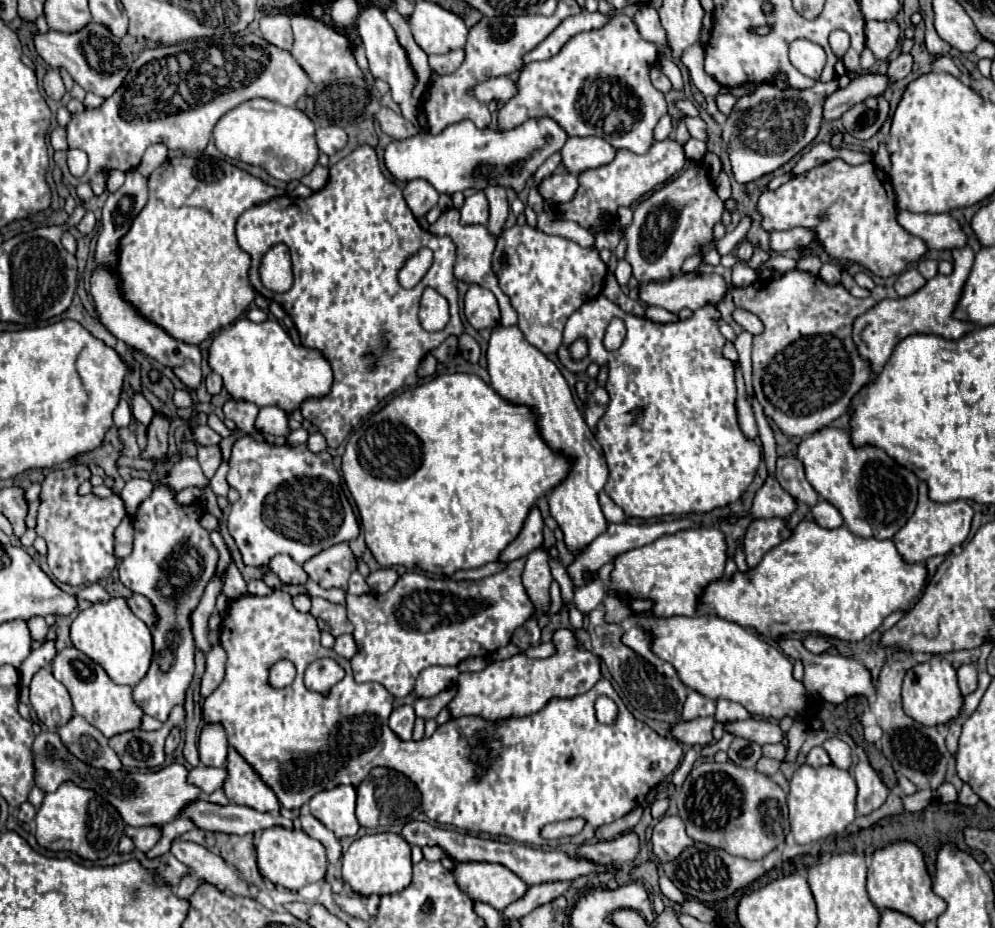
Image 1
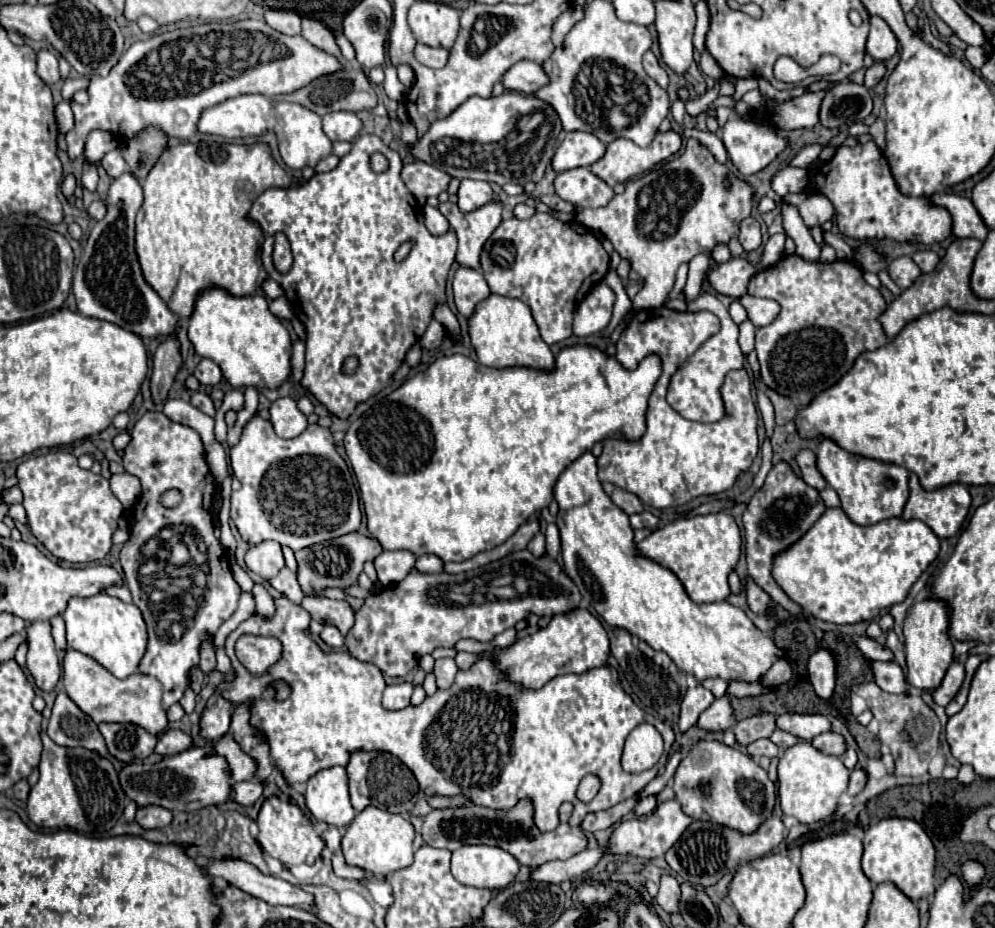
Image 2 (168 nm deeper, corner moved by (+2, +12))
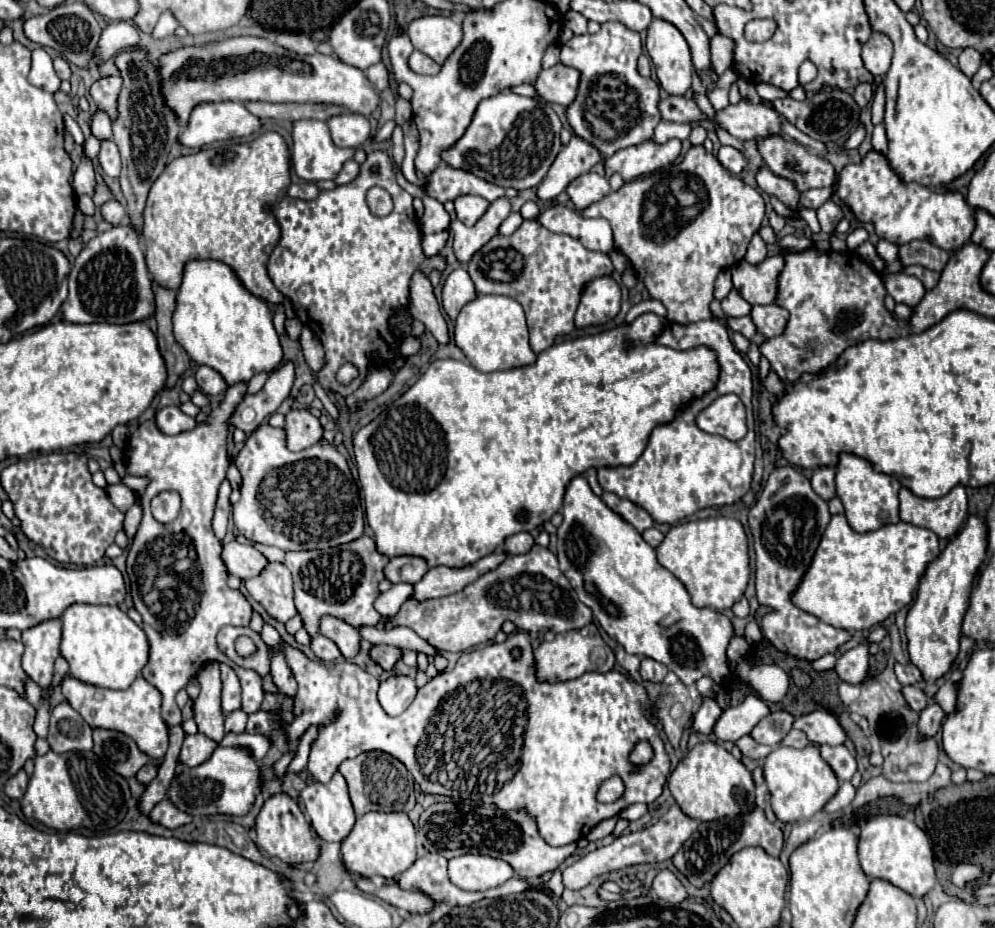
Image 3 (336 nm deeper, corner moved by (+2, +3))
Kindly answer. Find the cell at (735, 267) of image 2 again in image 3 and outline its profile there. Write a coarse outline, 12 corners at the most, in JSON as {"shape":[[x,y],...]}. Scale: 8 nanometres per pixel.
{"shape":[[784,258],[734,264],[734,290],[748,304],[772,304]]}

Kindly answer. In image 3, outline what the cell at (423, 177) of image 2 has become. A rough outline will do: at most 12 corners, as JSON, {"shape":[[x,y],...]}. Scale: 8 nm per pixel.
{"shape":[[440,164],[422,190],[438,202],[476,194],[494,202],[504,188]]}

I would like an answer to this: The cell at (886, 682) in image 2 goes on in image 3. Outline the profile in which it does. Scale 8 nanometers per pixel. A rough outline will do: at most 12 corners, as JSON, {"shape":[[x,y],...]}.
{"shape":[[918,684],[902,686],[902,696],[916,712],[926,708],[926,694]]}

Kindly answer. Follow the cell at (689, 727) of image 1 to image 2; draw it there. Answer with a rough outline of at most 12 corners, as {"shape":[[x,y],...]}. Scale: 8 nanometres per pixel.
{"shape":[[730,697],[716,699],[698,719],[704,731],[728,731],[734,725]]}

